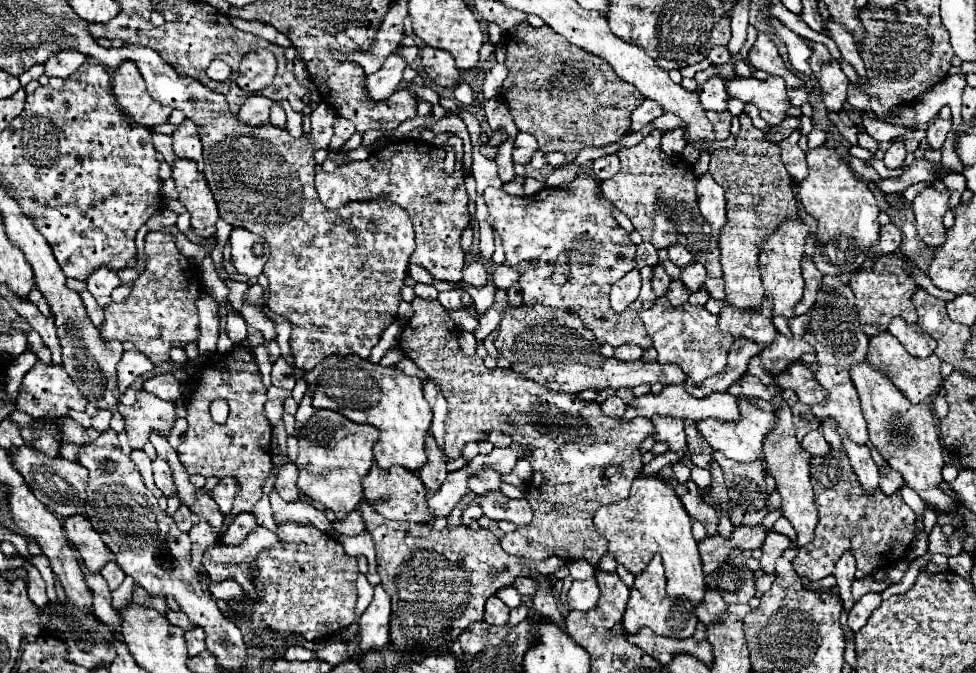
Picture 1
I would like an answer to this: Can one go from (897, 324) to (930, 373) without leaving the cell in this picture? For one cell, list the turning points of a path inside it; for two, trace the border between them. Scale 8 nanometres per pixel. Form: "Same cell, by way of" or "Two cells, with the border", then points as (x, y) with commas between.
Two cells, with the border (887, 332), (896, 337), (898, 341), (901, 341), (906, 351), (914, 357), (926, 358), (934, 354)

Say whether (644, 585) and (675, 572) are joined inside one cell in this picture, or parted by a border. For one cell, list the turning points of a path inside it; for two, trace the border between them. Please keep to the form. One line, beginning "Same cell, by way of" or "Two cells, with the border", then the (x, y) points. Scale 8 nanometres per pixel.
Two cells, with the border (635, 576), (640, 575), (653, 561), (654, 555), (660, 554), (667, 579), (667, 594), (673, 598), (688, 600), (689, 604), (692, 604), (694, 608)

